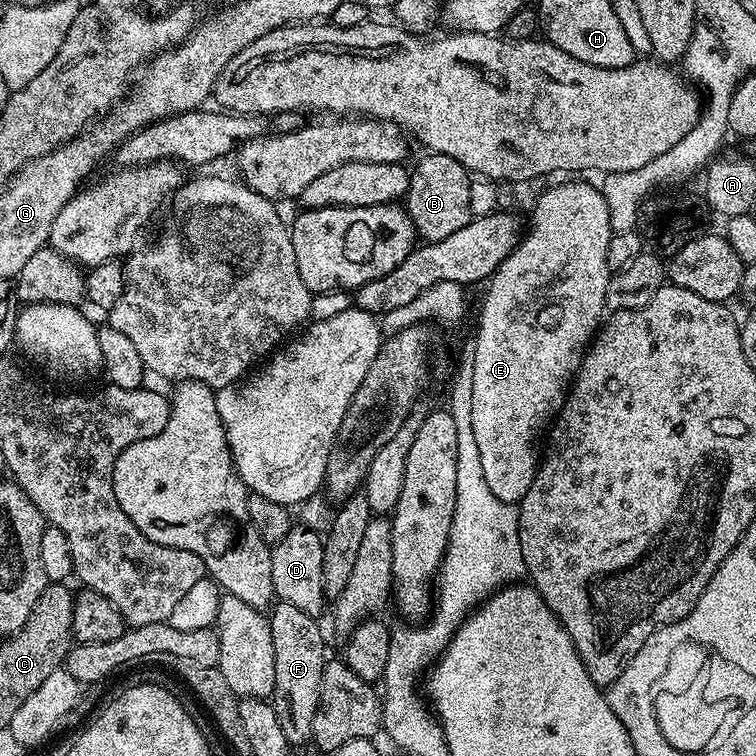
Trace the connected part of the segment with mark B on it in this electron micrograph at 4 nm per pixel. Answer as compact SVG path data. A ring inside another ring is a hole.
M428 152L416 165L411 165L406 211L421 241L436 244L442 238L462 230L462 226L474 219L470 210L471 181L472 176L468 169L462 166L462 162L446 154Z

